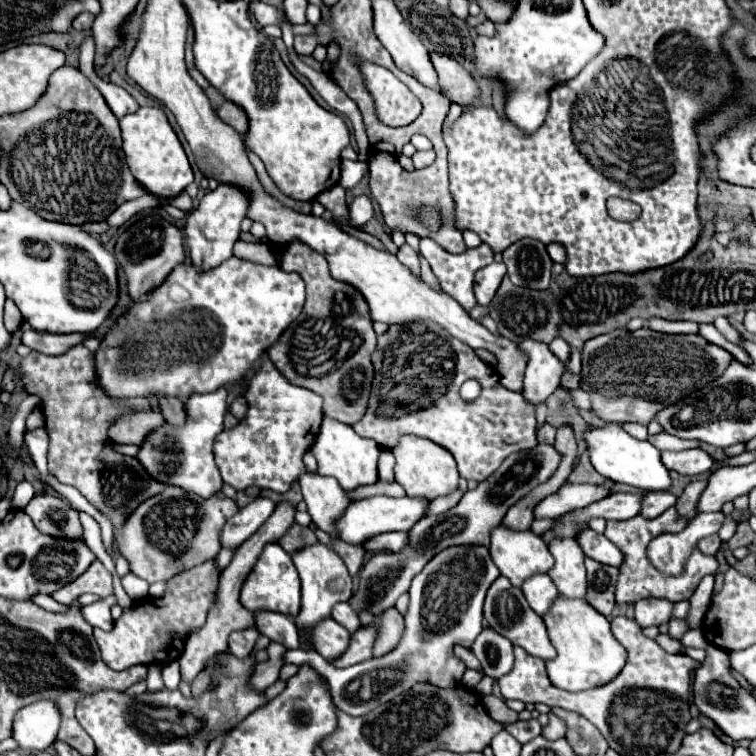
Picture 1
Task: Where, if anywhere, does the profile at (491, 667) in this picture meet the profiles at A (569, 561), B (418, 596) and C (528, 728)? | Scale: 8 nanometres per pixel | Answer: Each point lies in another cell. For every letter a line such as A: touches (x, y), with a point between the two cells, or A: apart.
A: apart
B: touches (475, 639)
C: apart

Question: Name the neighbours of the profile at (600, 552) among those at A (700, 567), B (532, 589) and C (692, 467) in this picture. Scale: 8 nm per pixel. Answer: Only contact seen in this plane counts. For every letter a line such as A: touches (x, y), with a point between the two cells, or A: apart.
A: touches (617, 548)
B: apart
C: apart

